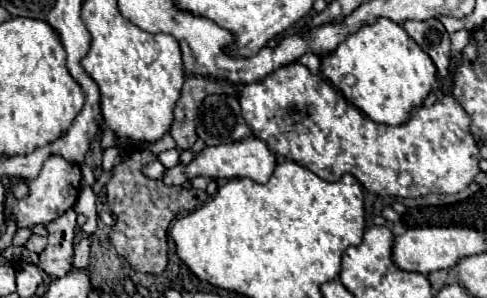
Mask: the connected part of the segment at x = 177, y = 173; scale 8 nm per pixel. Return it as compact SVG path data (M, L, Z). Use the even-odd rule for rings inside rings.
M255 136L245 138L245 140L237 140L237 142L229 142L229 144L217 144L217 146L205 146L201 152L195 154L195 158L189 164L177 164L173 168L165 168L163 174L163 182L167 186L181 186L187 180L193 180L197 176L205 176L205 178L215 178L215 180L229 180L229 178L251 178L253 182L265 184L269 180L269 176L273 174L275 168L275 156L271 154L271 150L267 148L267 144Z

